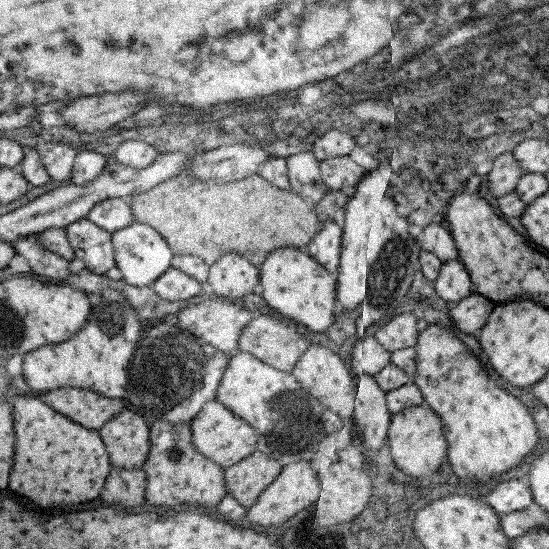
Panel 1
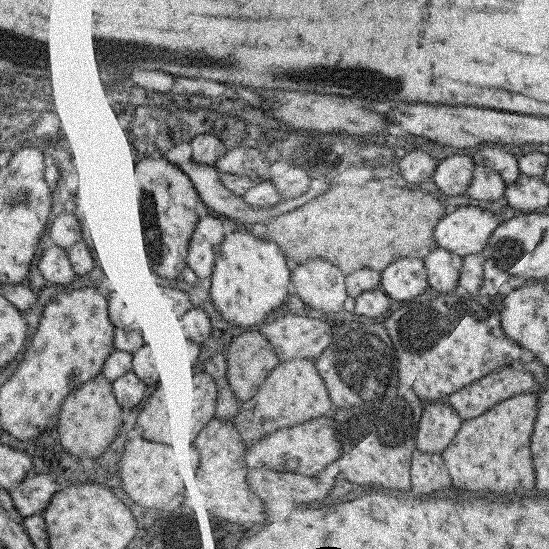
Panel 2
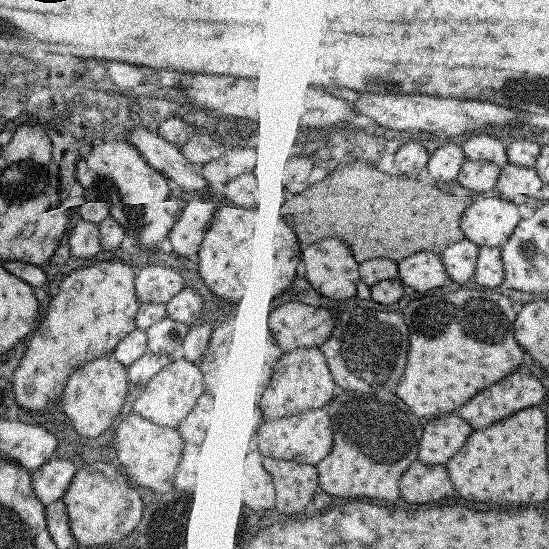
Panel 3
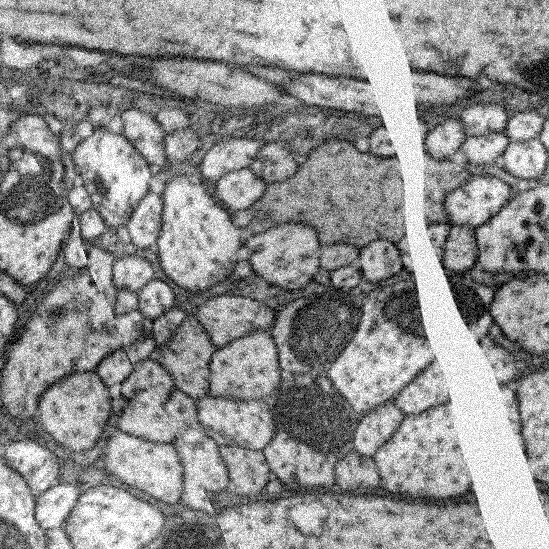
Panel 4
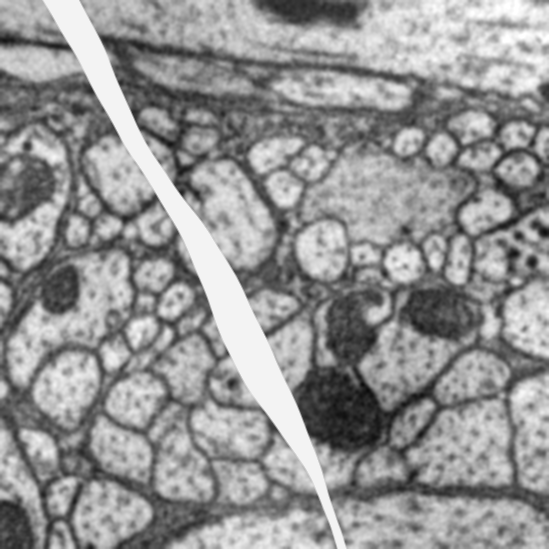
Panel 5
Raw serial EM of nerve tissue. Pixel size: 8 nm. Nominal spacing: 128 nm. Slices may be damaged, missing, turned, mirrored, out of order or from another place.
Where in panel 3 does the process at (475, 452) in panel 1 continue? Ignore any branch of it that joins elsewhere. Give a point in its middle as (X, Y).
(96, 309)

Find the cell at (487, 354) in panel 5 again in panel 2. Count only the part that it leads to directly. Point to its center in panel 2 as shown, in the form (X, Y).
(471, 402)

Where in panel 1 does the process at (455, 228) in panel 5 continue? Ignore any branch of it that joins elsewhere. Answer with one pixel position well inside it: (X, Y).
(251, 218)

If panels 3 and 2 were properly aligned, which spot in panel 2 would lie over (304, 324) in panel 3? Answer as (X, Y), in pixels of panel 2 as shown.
(291, 332)

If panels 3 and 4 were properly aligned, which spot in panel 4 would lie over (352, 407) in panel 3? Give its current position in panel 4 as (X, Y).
(303, 400)

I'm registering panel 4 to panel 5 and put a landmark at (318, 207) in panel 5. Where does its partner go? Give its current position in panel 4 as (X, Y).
(285, 205)

